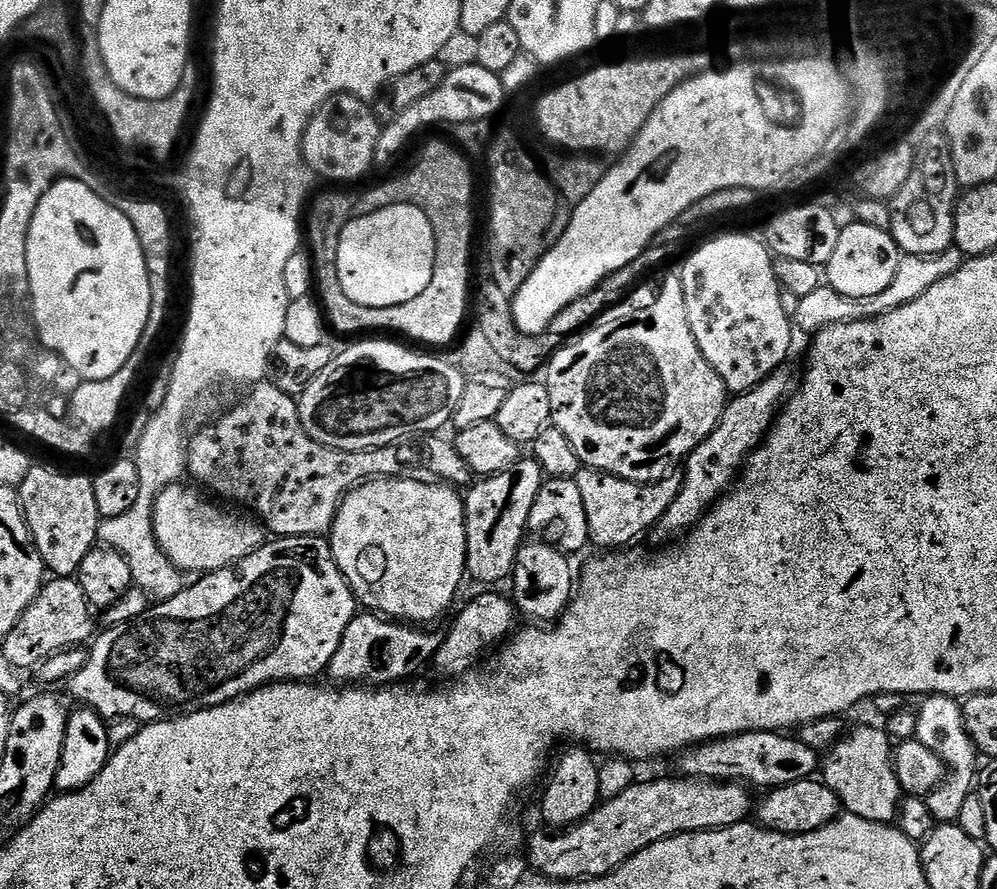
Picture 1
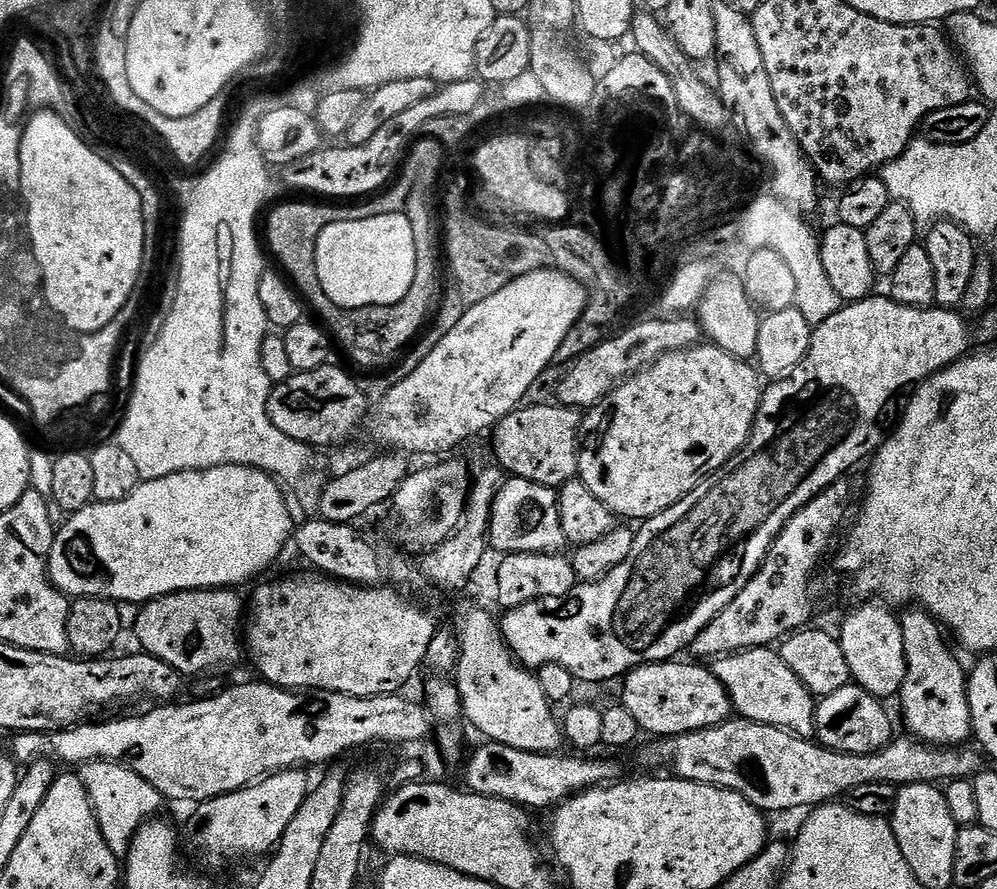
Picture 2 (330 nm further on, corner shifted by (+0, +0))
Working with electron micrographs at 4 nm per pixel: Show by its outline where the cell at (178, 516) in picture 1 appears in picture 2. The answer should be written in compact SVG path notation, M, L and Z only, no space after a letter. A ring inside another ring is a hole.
M214 466L201 472L179 472L170 474L166 478L143 481L126 498L118 502L106 502L101 504L93 502L87 504L82 510L71 513L64 525L59 525L52 541L52 549L48 555L48 578L52 585L69 598L89 596L90 598L102 598L123 602L125 605L136 604L143 606L149 600L157 600L159 596L168 596L172 592L193 592L195 588L227 588L235 589L235 584L244 584L247 580L255 581L259 572L264 572L280 556L280 551L290 544L293 539L294 523L292 524L292 512L284 501L285 493L281 485L266 472L259 472L257 468L246 466Z

